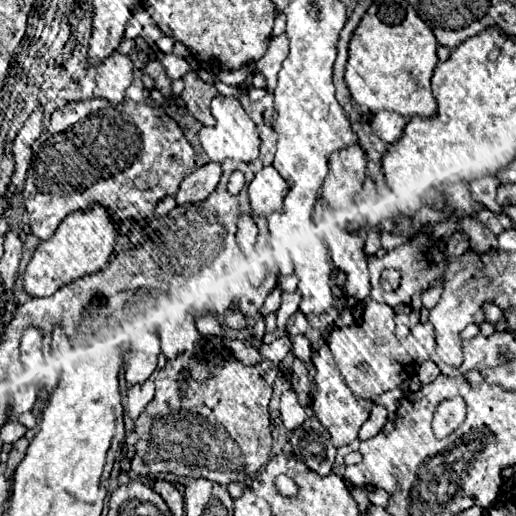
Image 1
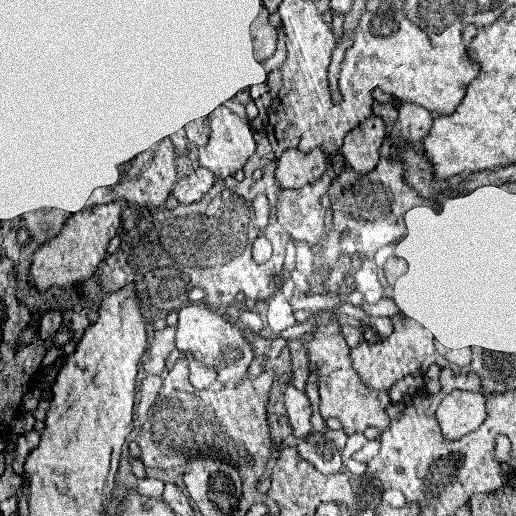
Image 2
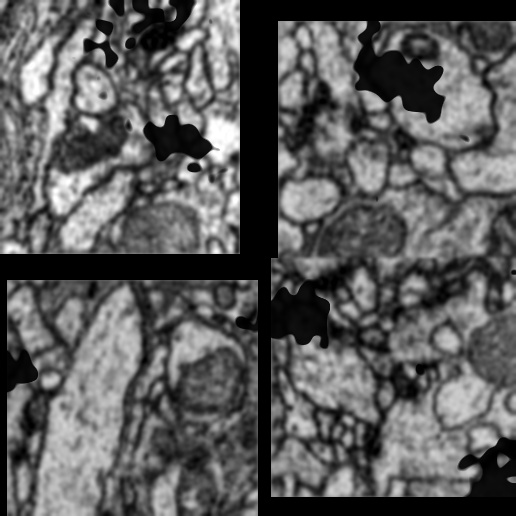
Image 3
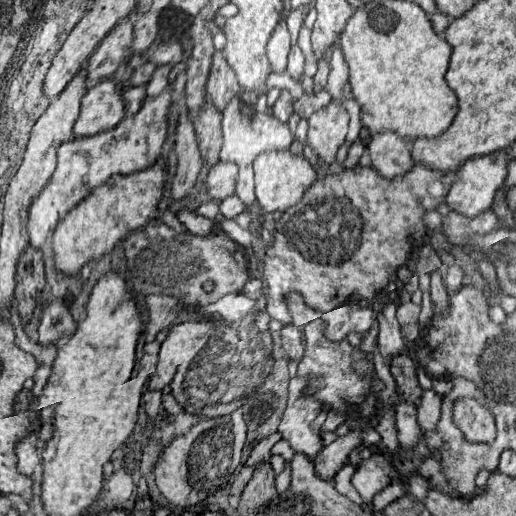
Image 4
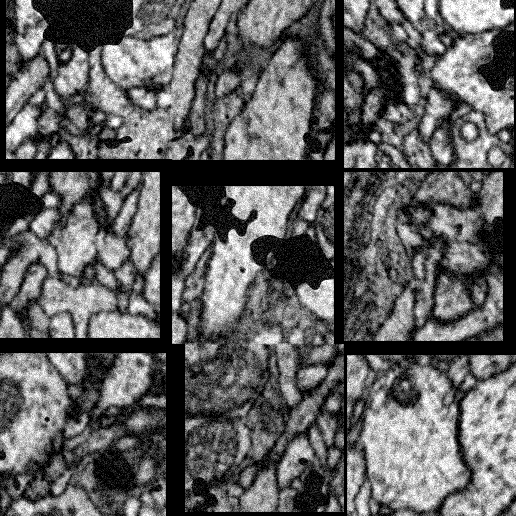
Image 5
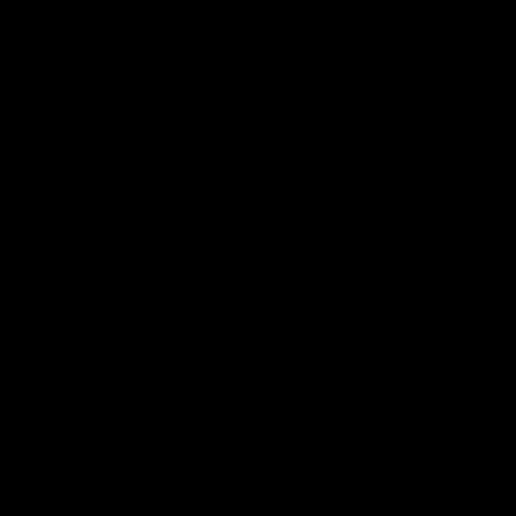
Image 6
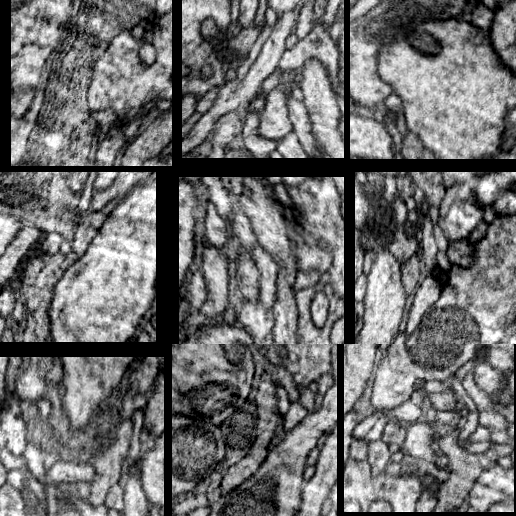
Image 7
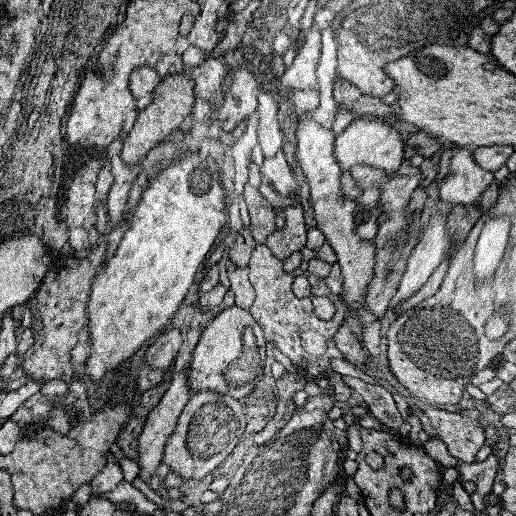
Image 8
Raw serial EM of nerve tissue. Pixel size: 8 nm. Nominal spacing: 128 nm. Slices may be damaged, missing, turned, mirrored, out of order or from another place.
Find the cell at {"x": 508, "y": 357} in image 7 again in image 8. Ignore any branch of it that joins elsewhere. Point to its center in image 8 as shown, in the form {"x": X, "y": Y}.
{"x": 507, "y": 374}

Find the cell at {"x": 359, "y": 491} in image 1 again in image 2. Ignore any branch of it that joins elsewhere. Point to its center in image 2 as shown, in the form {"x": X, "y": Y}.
{"x": 394, "y": 515}

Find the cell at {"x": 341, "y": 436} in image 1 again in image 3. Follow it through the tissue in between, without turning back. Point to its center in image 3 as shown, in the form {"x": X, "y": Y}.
{"x": 333, "y": 376}

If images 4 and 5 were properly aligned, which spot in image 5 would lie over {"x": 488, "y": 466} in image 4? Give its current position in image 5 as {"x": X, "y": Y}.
{"x": 133, "y": 105}

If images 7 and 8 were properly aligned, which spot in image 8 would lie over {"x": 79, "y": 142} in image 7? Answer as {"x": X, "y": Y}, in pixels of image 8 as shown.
{"x": 50, "y": 163}

